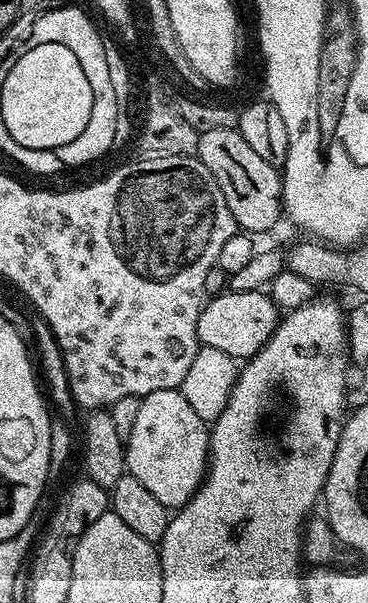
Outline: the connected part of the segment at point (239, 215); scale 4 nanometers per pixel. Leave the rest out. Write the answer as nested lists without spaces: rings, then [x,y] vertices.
[[[212,128],[212,132],[198,135],[196,157],[212,172],[220,192],[224,192],[224,204],[236,220],[239,231],[259,236],[270,230],[284,214],[282,205],[282,175],[279,167],[264,160],[248,145],[248,140],[238,129]]]

